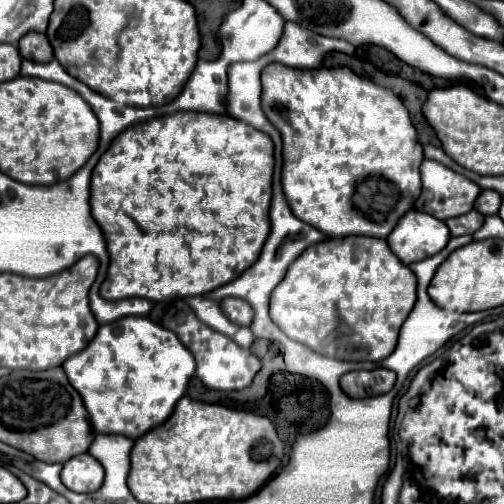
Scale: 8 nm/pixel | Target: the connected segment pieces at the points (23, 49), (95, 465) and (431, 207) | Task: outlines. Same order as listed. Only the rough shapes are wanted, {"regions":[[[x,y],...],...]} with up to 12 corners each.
{"regions":[[[29,32],[17,44],[27,60],[49,62],[53,48],[45,34]],[[91,454],[63,464],[61,480],[73,492],[95,492],[103,466]],[[429,158],[415,208],[439,220],[467,214],[481,188]]]}

